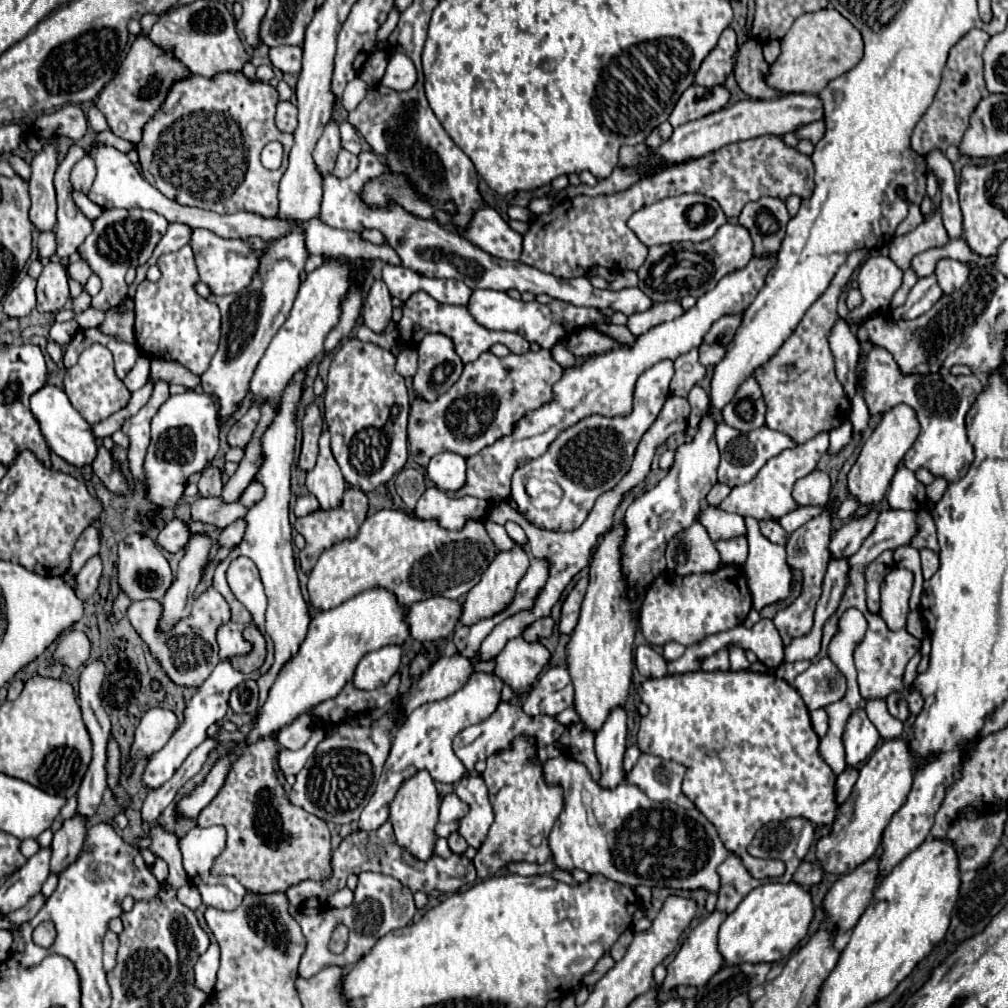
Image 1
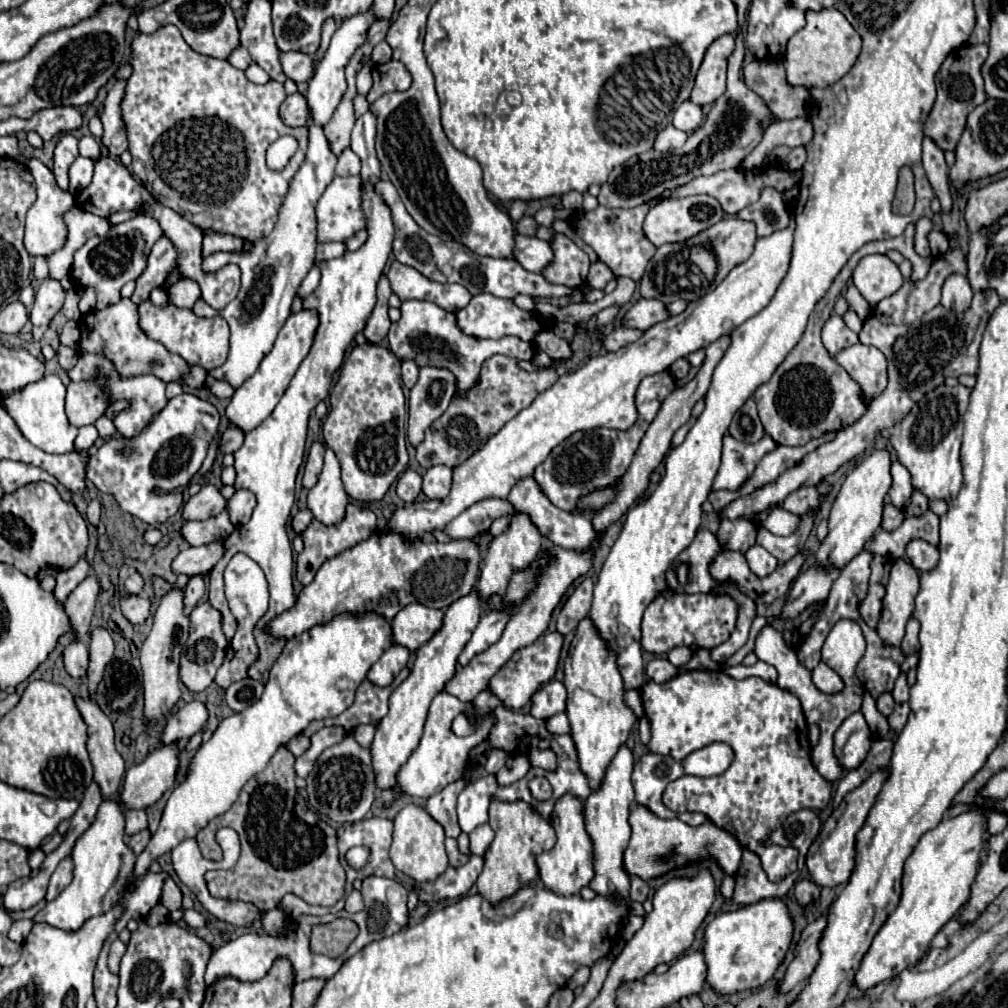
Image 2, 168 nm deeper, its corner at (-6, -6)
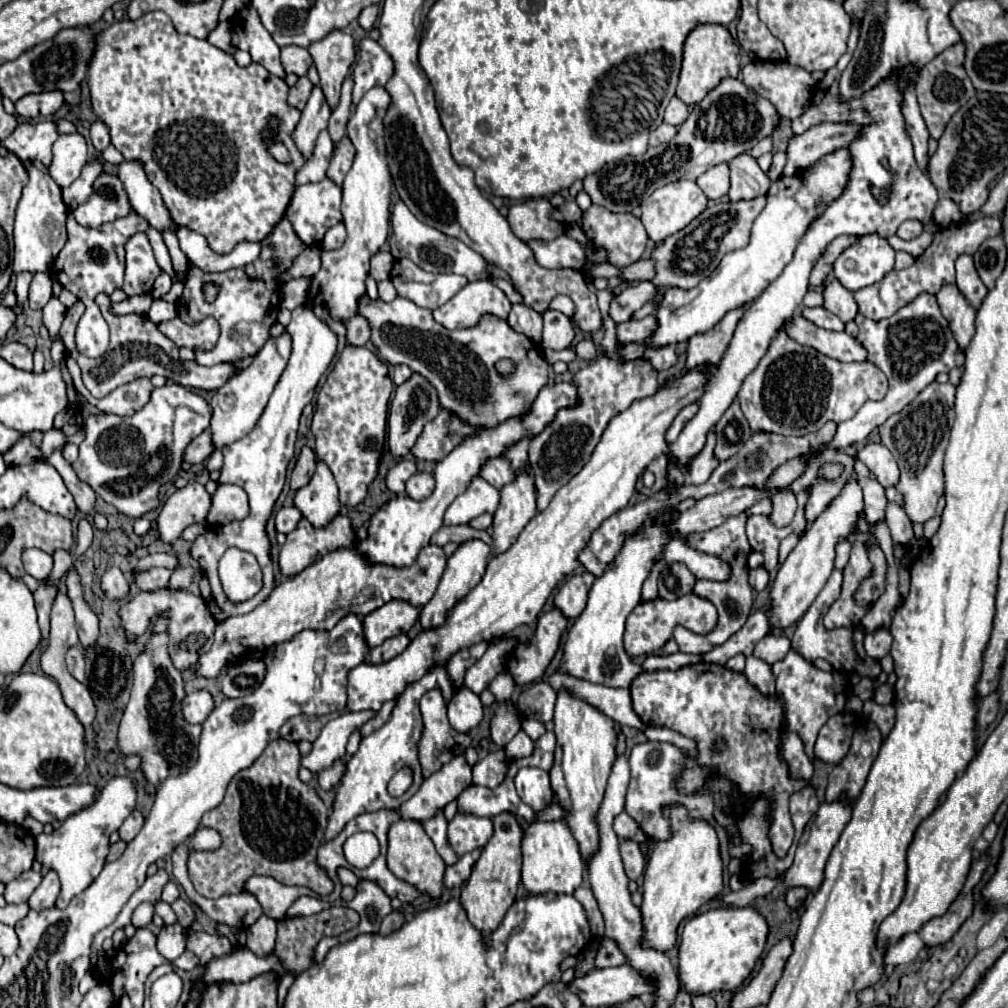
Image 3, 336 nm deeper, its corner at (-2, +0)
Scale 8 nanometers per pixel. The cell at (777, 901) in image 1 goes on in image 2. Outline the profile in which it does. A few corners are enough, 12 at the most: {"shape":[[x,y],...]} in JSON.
{"shape":[[782,899],[718,915],[704,931],[720,995],[764,985],[792,945]]}

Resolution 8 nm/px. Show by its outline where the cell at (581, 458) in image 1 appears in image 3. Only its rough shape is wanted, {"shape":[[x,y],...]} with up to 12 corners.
{"shape":[[600,357],[576,405],[534,435],[536,509],[584,467],[608,419],[660,387],[644,359]]}

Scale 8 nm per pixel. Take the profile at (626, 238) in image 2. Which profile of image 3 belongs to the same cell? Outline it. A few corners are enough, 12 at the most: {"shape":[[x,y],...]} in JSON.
{"shape":[[592,205],[582,215],[588,239],[616,267],[636,263],[648,235],[632,213]]}

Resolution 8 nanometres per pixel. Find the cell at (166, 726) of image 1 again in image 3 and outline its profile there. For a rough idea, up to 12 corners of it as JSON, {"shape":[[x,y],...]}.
{"shape":[[208,691],[184,697],[182,713],[188,723],[204,723],[214,699]]}

